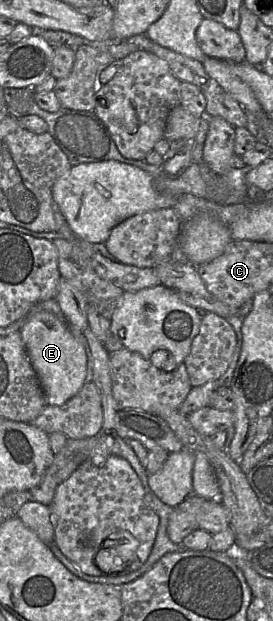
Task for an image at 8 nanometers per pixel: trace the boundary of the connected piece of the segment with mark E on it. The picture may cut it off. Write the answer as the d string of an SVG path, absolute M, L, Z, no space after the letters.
M47 311L35 313L21 328L21 340L44 392L47 405L62 405L86 382L87 357L83 344L66 321Z

